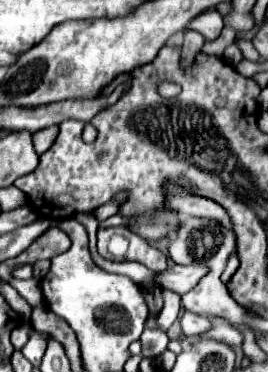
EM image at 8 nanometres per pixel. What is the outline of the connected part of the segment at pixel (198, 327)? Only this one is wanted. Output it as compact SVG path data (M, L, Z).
M184 313L182 319L180 319L180 323L182 323L184 333L186 333L192 341L198 341L198 339L212 327L206 317L200 317L200 315L194 315L194 313Z

